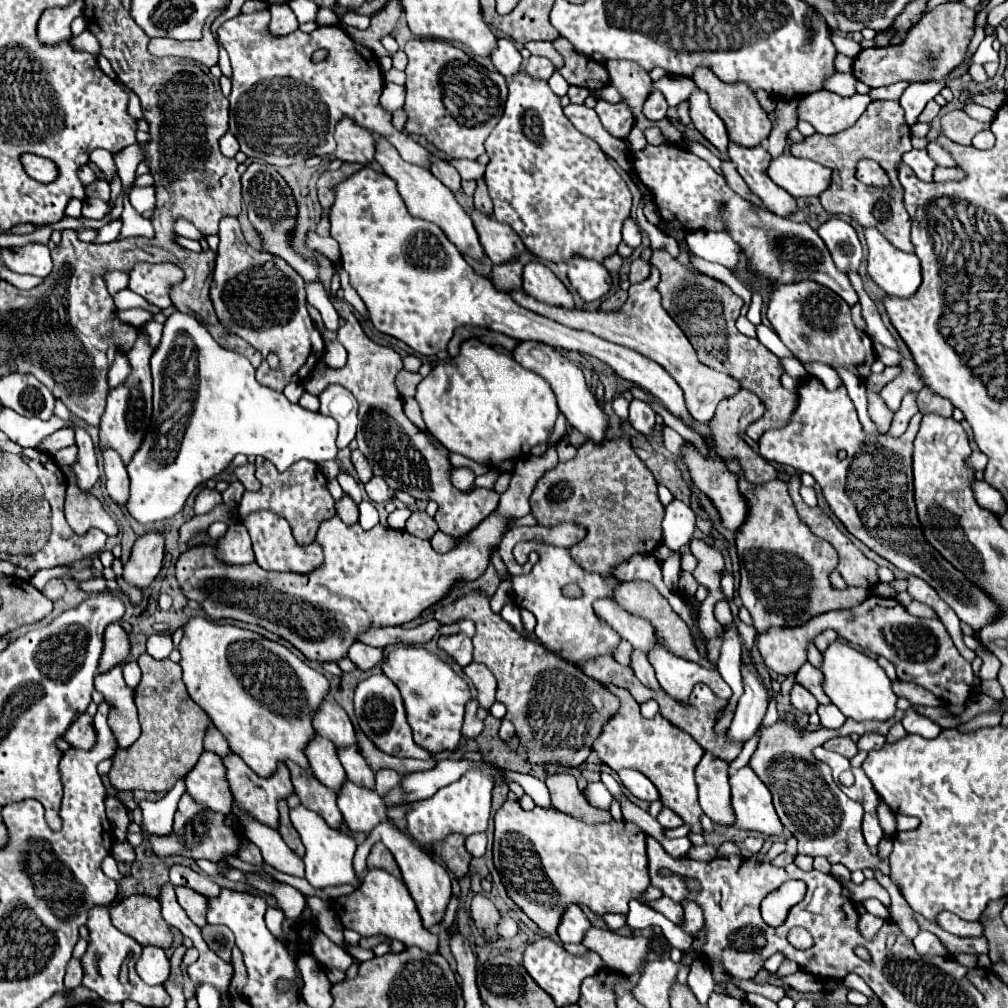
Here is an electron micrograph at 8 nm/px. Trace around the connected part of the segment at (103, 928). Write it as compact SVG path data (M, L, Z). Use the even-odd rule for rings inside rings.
M95 907L89 913L89 925L97 925L91 935L89 935L89 947L87 953L83 955L81 963L85 967L85 977L83 977L83 985L89 987L91 991L95 991L99 997L107 999L107 1001L119 1001L123 1003L125 997L133 1001L137 989L149 989L147 983L143 983L143 979L137 975L135 971L135 963L141 957L141 945L137 941L133 941L131 937L127 937L125 933L121 933L109 919L109 911L105 907Z

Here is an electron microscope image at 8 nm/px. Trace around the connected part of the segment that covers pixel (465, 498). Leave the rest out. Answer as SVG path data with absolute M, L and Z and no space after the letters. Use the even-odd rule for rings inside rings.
M339 301L339 313L345 325L339 327L337 339L349 353L347 365L341 369L327 369L325 373L313 371L303 387L319 395L329 383L341 383L347 387L359 403L359 451L367 457L373 467L373 475L383 477L387 485L397 493L405 491L415 499L431 499L439 505L435 521L439 529L447 535L459 537L477 527L485 517L489 517L499 503L499 493L495 489L473 489L461 491L451 483L451 461L449 451L431 433L427 435L415 427L403 413L403 399L395 387L395 377L403 369L403 359L391 347L373 343L361 329L359 321L351 313L351 305Z

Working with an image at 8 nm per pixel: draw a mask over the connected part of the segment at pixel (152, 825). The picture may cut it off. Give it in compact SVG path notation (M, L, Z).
M183 777L175 783L175 787L171 791L167 791L167 795L163 799L141 801L139 807L143 811L143 827L149 833L157 833L157 835L171 833L173 815L175 815L177 801L181 795L183 795Z

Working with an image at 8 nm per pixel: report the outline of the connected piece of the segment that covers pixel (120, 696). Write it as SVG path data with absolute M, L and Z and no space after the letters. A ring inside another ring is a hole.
M115 665L105 673L97 673L95 689L109 703L109 723L111 731L117 735L119 745L131 745L135 737L139 737L139 721L137 709L133 703L133 689L127 687L121 667Z

